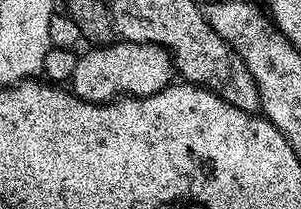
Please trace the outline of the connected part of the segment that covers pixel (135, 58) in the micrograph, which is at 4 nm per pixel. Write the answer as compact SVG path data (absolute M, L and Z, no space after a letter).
M115 41L86 50L90 51L78 55L69 86L73 94L89 103L112 103L123 97L143 99L160 93L172 82L172 56L165 47L154 43Z

